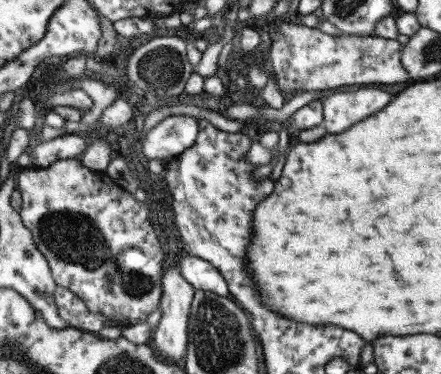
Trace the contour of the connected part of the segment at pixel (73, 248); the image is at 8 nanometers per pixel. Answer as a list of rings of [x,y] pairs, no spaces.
[[[79,158],[58,160],[49,168],[34,169],[18,174],[21,192],[19,213],[32,232],[32,240],[46,257],[57,286],[73,292],[94,314],[105,316],[113,326],[129,327],[146,321],[148,314],[159,308],[162,296],[164,258],[154,226],[148,221],[146,203],[134,199],[104,171],[85,168]]]

